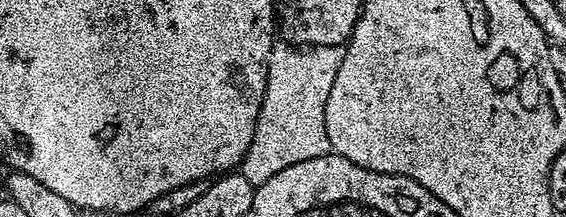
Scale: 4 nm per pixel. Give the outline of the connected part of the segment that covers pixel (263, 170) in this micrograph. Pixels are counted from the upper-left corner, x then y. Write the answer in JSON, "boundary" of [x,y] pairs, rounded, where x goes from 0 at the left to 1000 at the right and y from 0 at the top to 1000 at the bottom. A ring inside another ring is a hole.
{"boundary":[[[512,203],[481,207],[479,253],[472,281],[468,442],[461,516],[454,535],[454,590],[440,664],[440,700],[433,700],[426,751],[426,797],[433,811],[433,829],[440,829],[443,857],[468,848],[468,829],[475,829],[475,811],[489,811],[496,774],[512,774],[518,756],[532,756],[532,737],[560,737],[560,719],[587,705],[581,608],[574,608],[574,461],[581,461],[581,406],[588,406],[595,313],[602,313],[606,235],[606,212],[530,221]]]}

